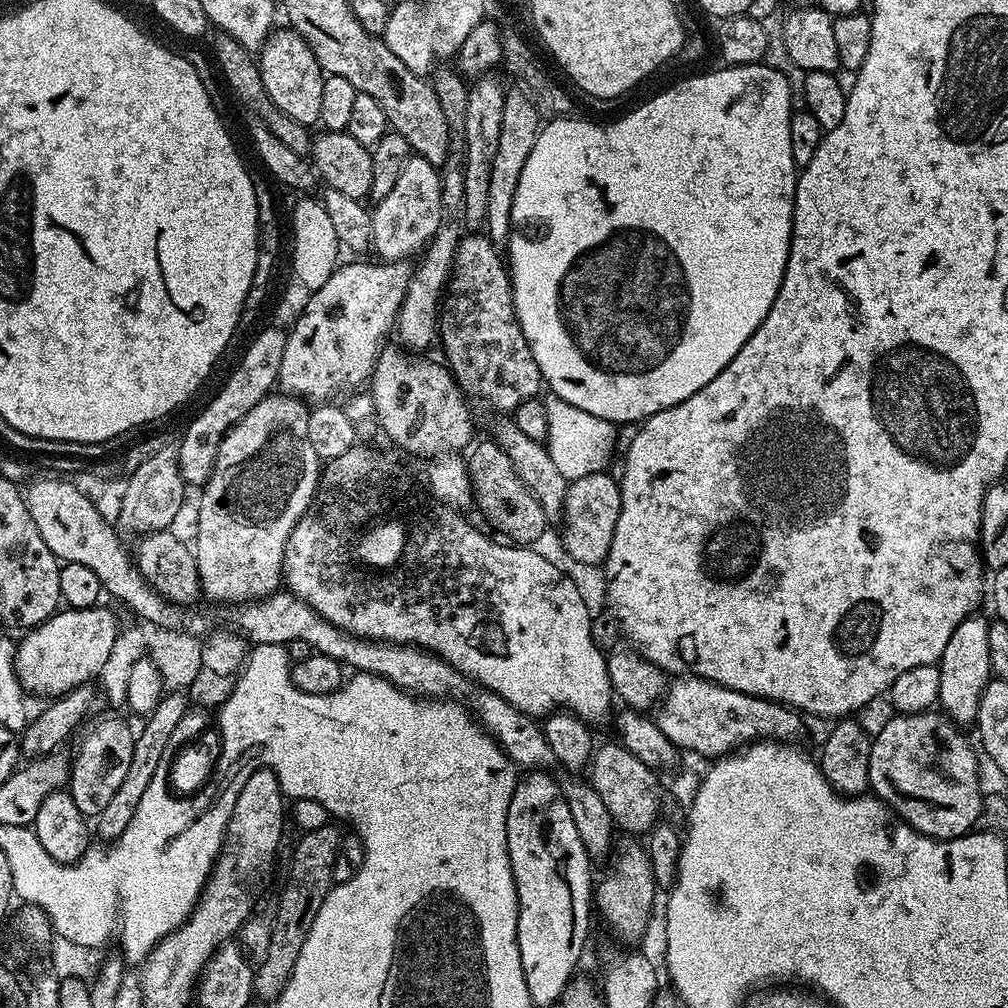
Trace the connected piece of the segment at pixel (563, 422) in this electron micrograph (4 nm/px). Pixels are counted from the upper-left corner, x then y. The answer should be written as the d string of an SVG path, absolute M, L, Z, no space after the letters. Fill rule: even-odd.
M551 394L545 395L543 402L548 427L546 447L559 473L571 482L586 478L586 474L605 471L616 448L617 425L606 418L594 418L594 414L586 414L586 410L578 410L578 406L570 406L570 402L564 402L562 398Z

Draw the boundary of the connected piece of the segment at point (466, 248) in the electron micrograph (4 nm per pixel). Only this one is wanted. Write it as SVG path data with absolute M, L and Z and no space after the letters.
M480 234L461 235L456 247L438 321L438 344L444 347L443 359L460 391L469 401L481 400L486 407L493 408L496 412L512 414L518 406L522 406L522 402L541 395L540 371L526 342L526 334L522 334L522 326L516 317L512 301L512 277L506 267L505 257L501 249L493 244L491 236L476 235Z

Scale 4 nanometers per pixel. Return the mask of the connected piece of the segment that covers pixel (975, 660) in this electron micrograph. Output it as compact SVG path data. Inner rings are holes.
M980 614L967 616L950 634L950 642L946 642L946 650L938 661L940 670L939 707L945 716L956 721L957 725L971 725L978 714L978 702L982 698L982 690L988 681L993 679L990 666L990 634L989 621L983 620Z

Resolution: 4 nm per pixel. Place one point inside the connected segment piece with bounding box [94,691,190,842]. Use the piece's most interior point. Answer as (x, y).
(148, 744)

